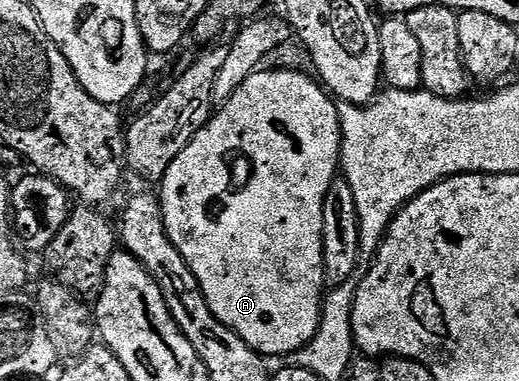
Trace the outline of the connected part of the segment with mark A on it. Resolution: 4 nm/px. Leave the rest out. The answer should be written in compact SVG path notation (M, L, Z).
M277 68L274 72L265 71L258 70L249 75L243 86L239 86L235 94L231 94L229 101L220 105L210 115L207 123L195 134L195 138L191 138L183 154L179 154L175 162L171 162L167 174L159 182L159 203L165 233L179 250L179 254L183 254L187 266L195 274L207 306L213 311L215 318L219 318L219 322L226 324L232 332L239 334L239 338L243 338L247 346L260 352L262 357L288 358L291 353L311 342L321 321L321 306L327 292L323 266L323 202L327 198L327 190L331 190L331 182L339 176L341 123L337 104L312 75L309 77L305 72L292 72L289 68Z

